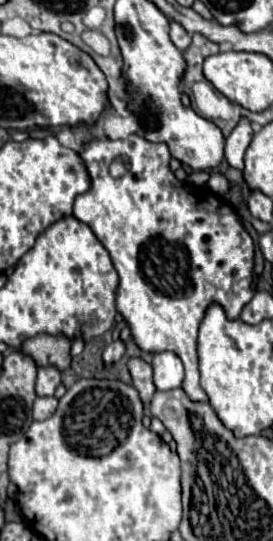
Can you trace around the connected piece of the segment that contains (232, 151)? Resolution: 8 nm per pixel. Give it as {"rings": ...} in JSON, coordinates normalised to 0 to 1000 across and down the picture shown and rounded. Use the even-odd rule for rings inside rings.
{"rings":[[[883,220],[824,261],[824,294],[846,309],[890,312],[890,283],[919,261],[927,261],[927,238],[905,220]]]}

